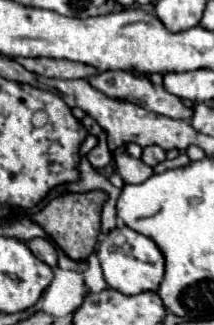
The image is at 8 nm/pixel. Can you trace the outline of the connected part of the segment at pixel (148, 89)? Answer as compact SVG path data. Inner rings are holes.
M109 70L95 74L91 78L91 86L105 92L111 98L133 102L137 106L143 106L151 112L179 118L179 120L191 120L193 108L185 106L181 98L169 94L163 86L155 86L147 76L137 76L135 72L125 70Z

